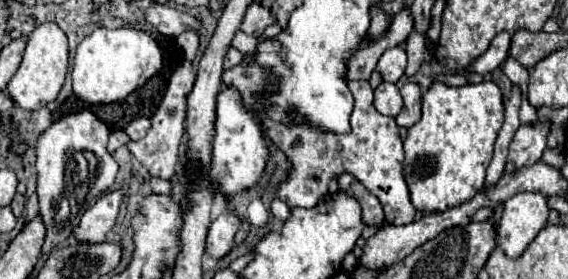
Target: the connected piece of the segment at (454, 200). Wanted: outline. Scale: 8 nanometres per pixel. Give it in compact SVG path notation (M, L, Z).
M493 80L465 86L447 86L443 82L433 82L431 88L422 95L421 111L421 120L409 128L407 140L403 142L405 148L403 176L409 186L411 202L417 210L425 214L445 212L469 202L479 190L483 190L485 172L491 162L493 146L503 126L503 112L505 112L503 92Z

